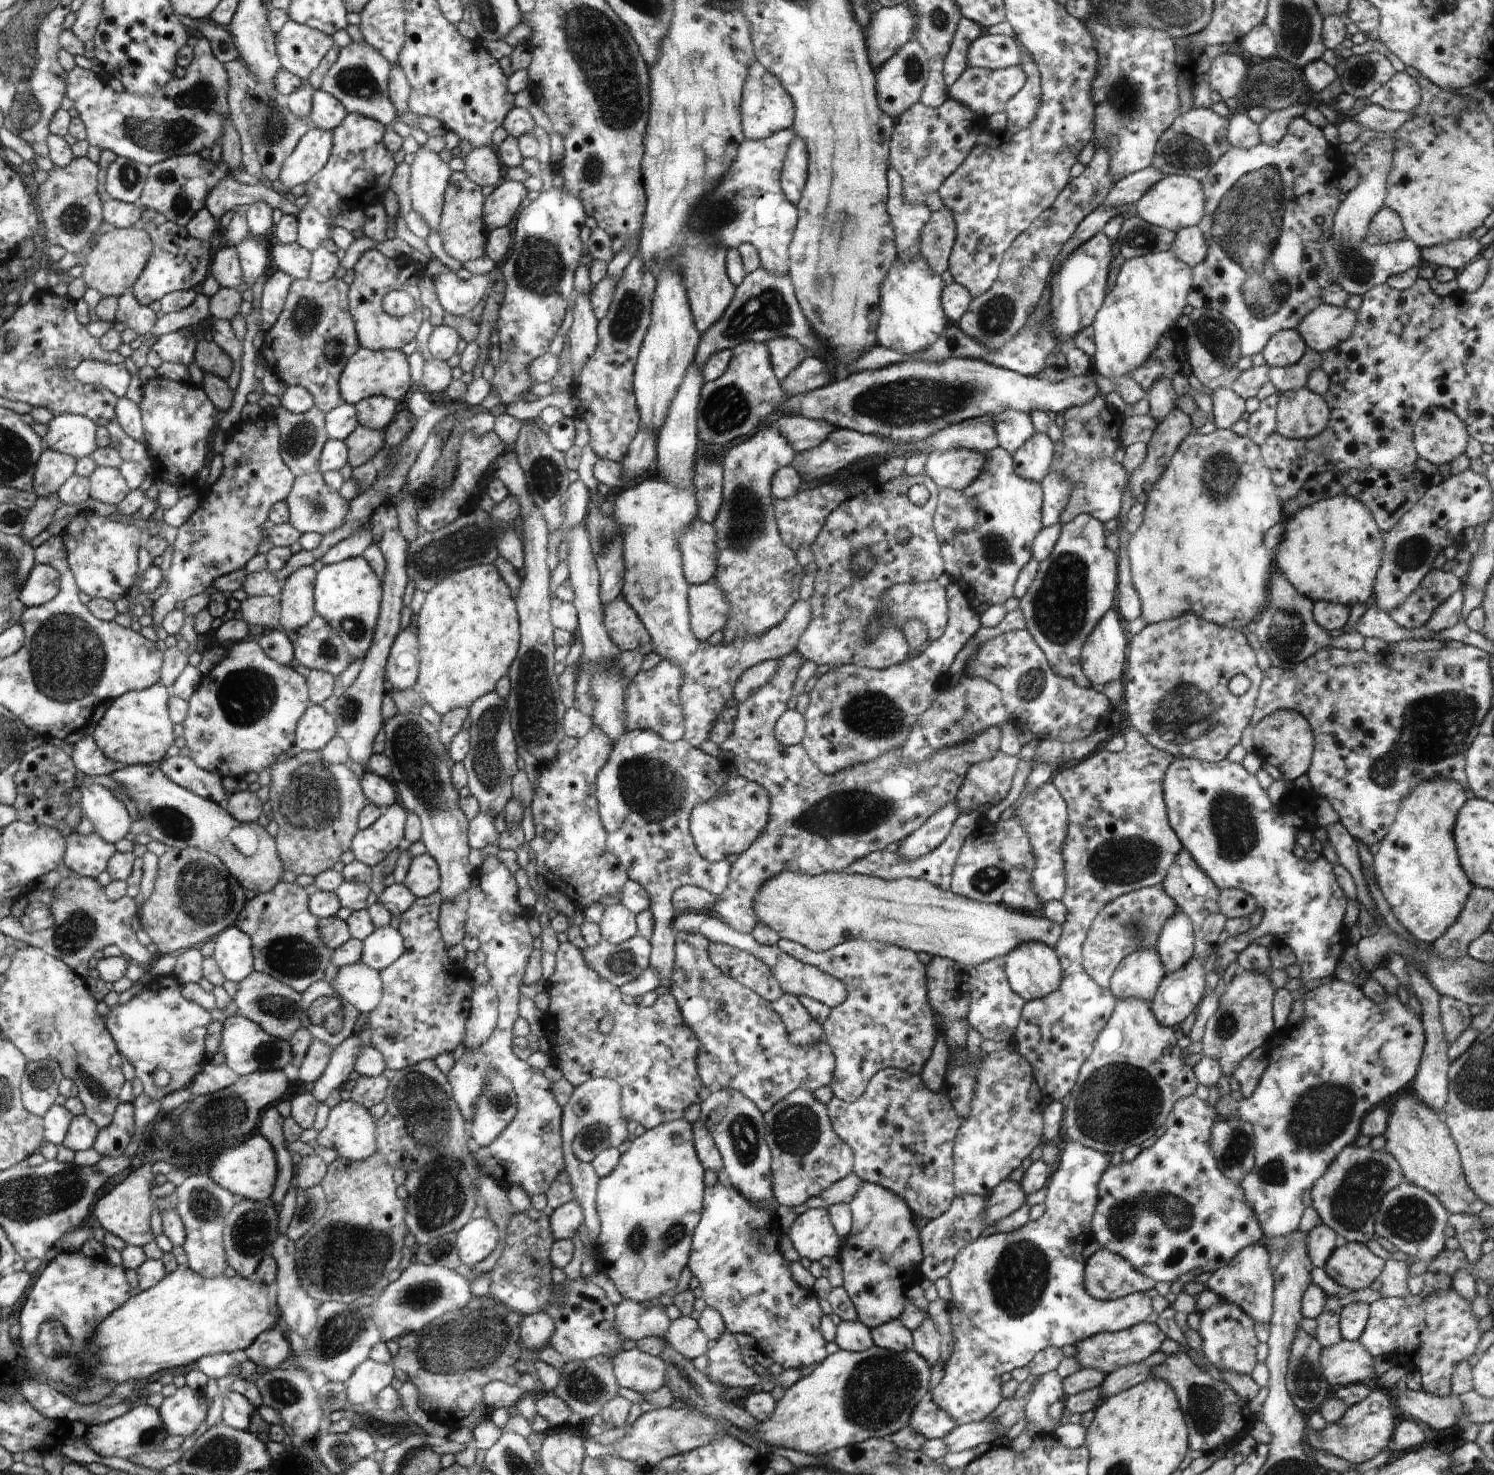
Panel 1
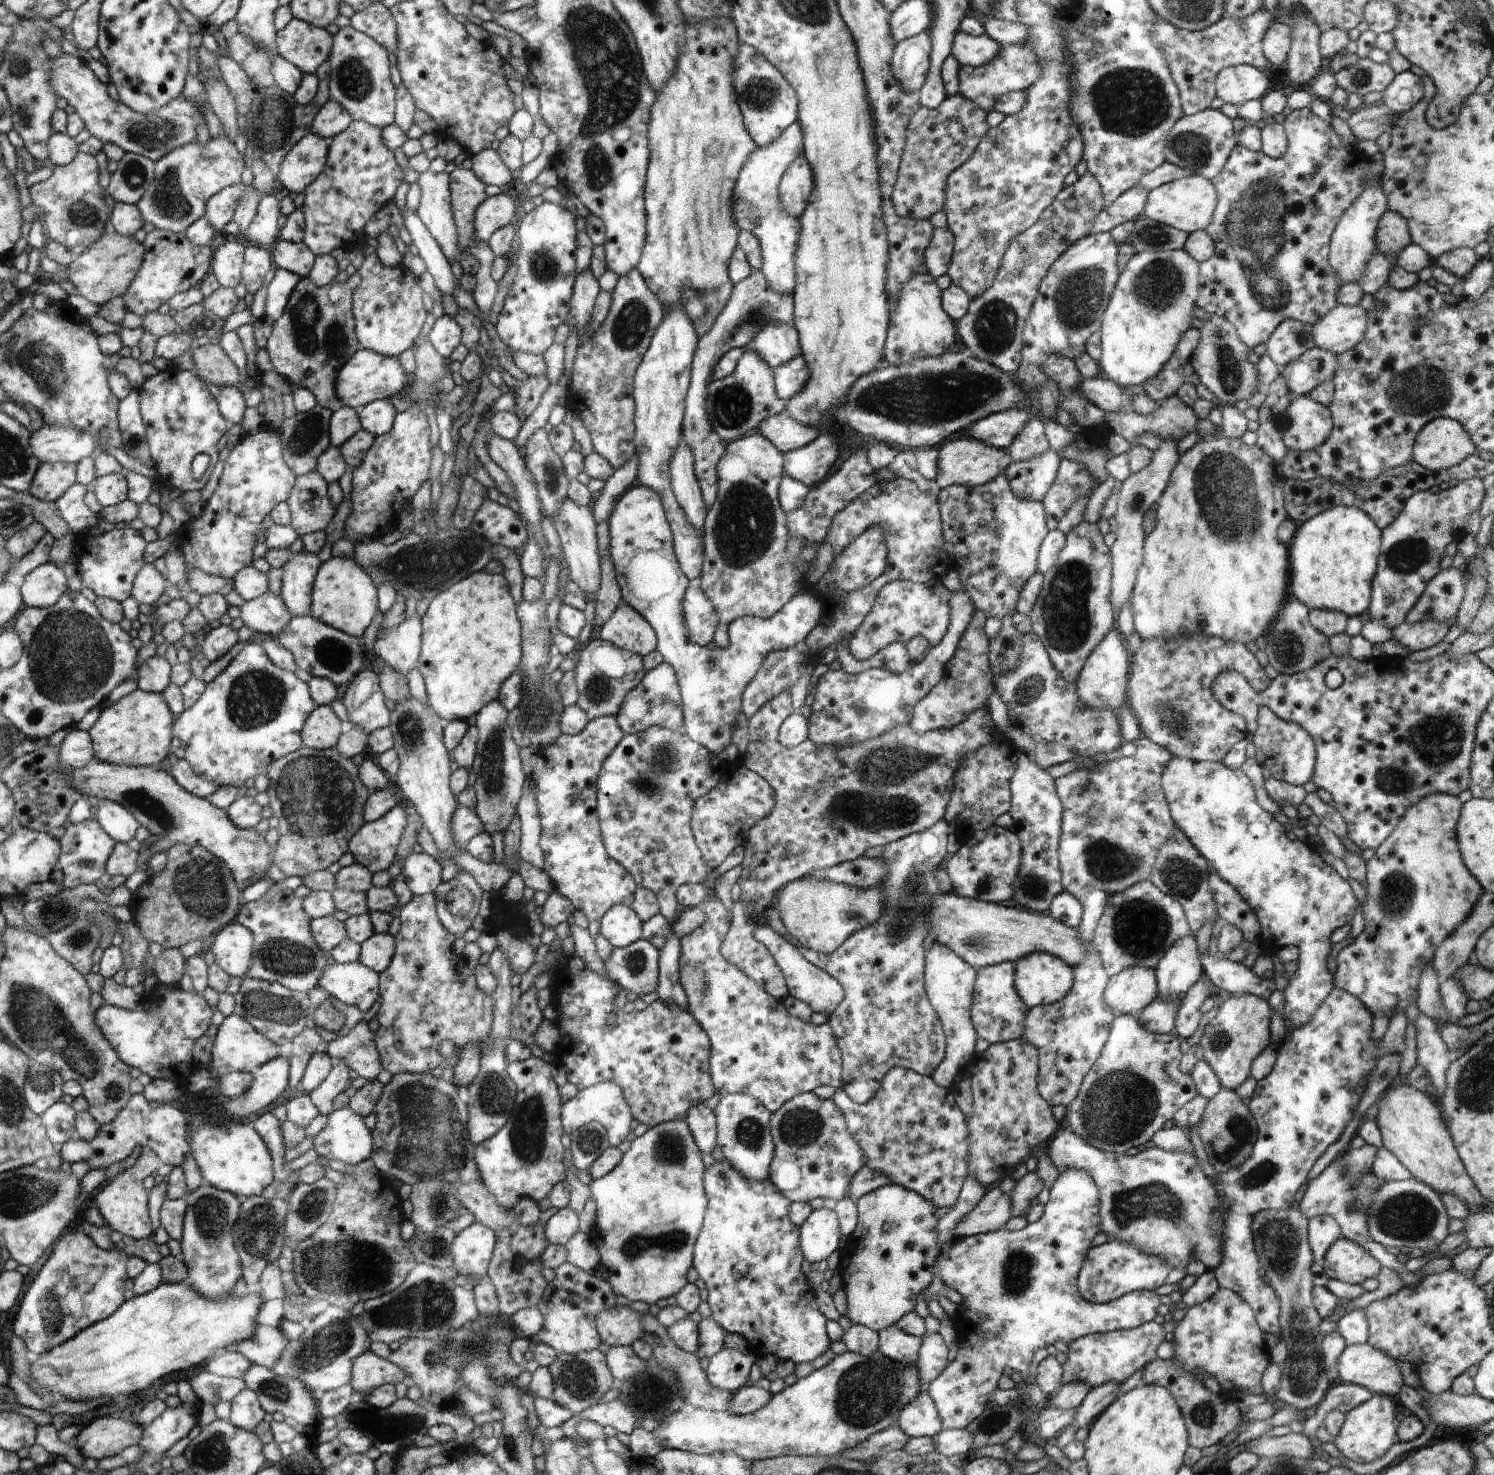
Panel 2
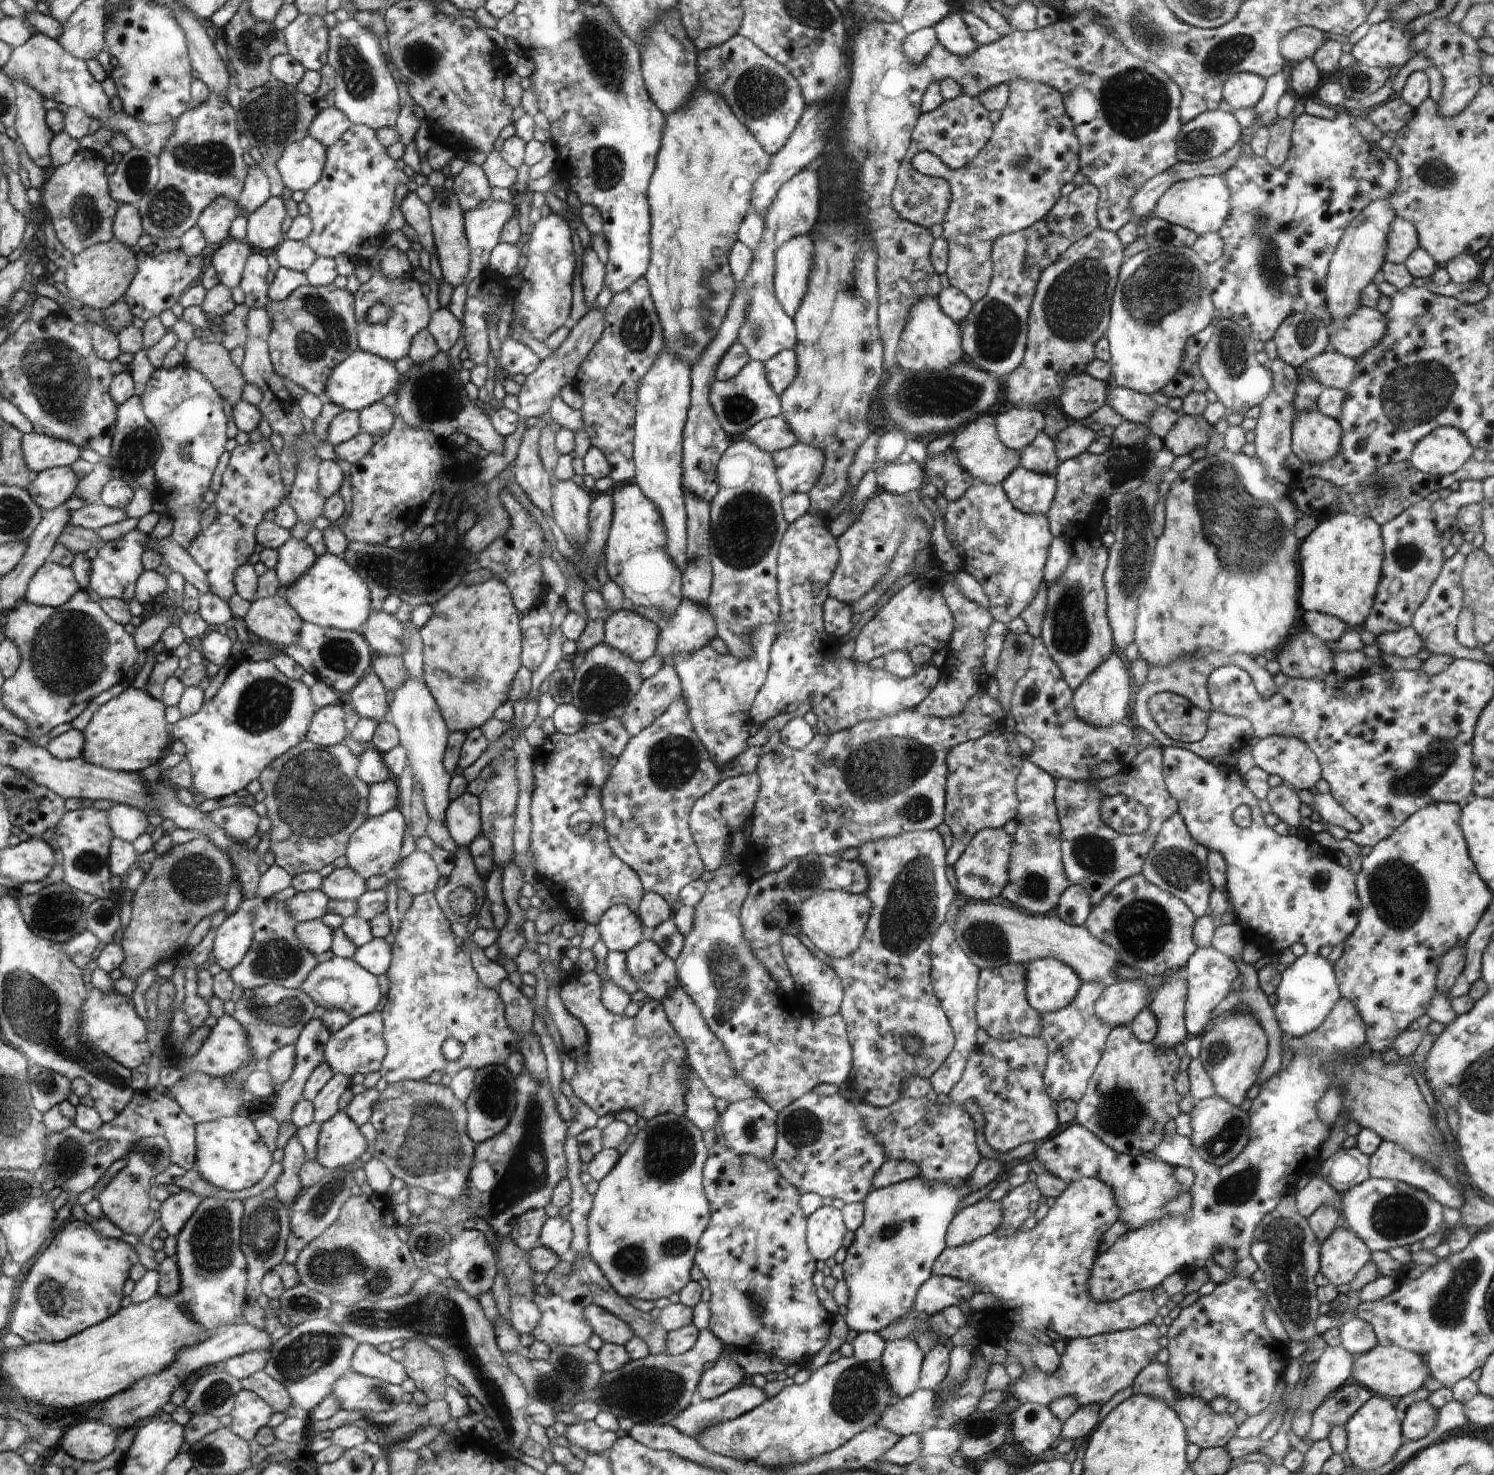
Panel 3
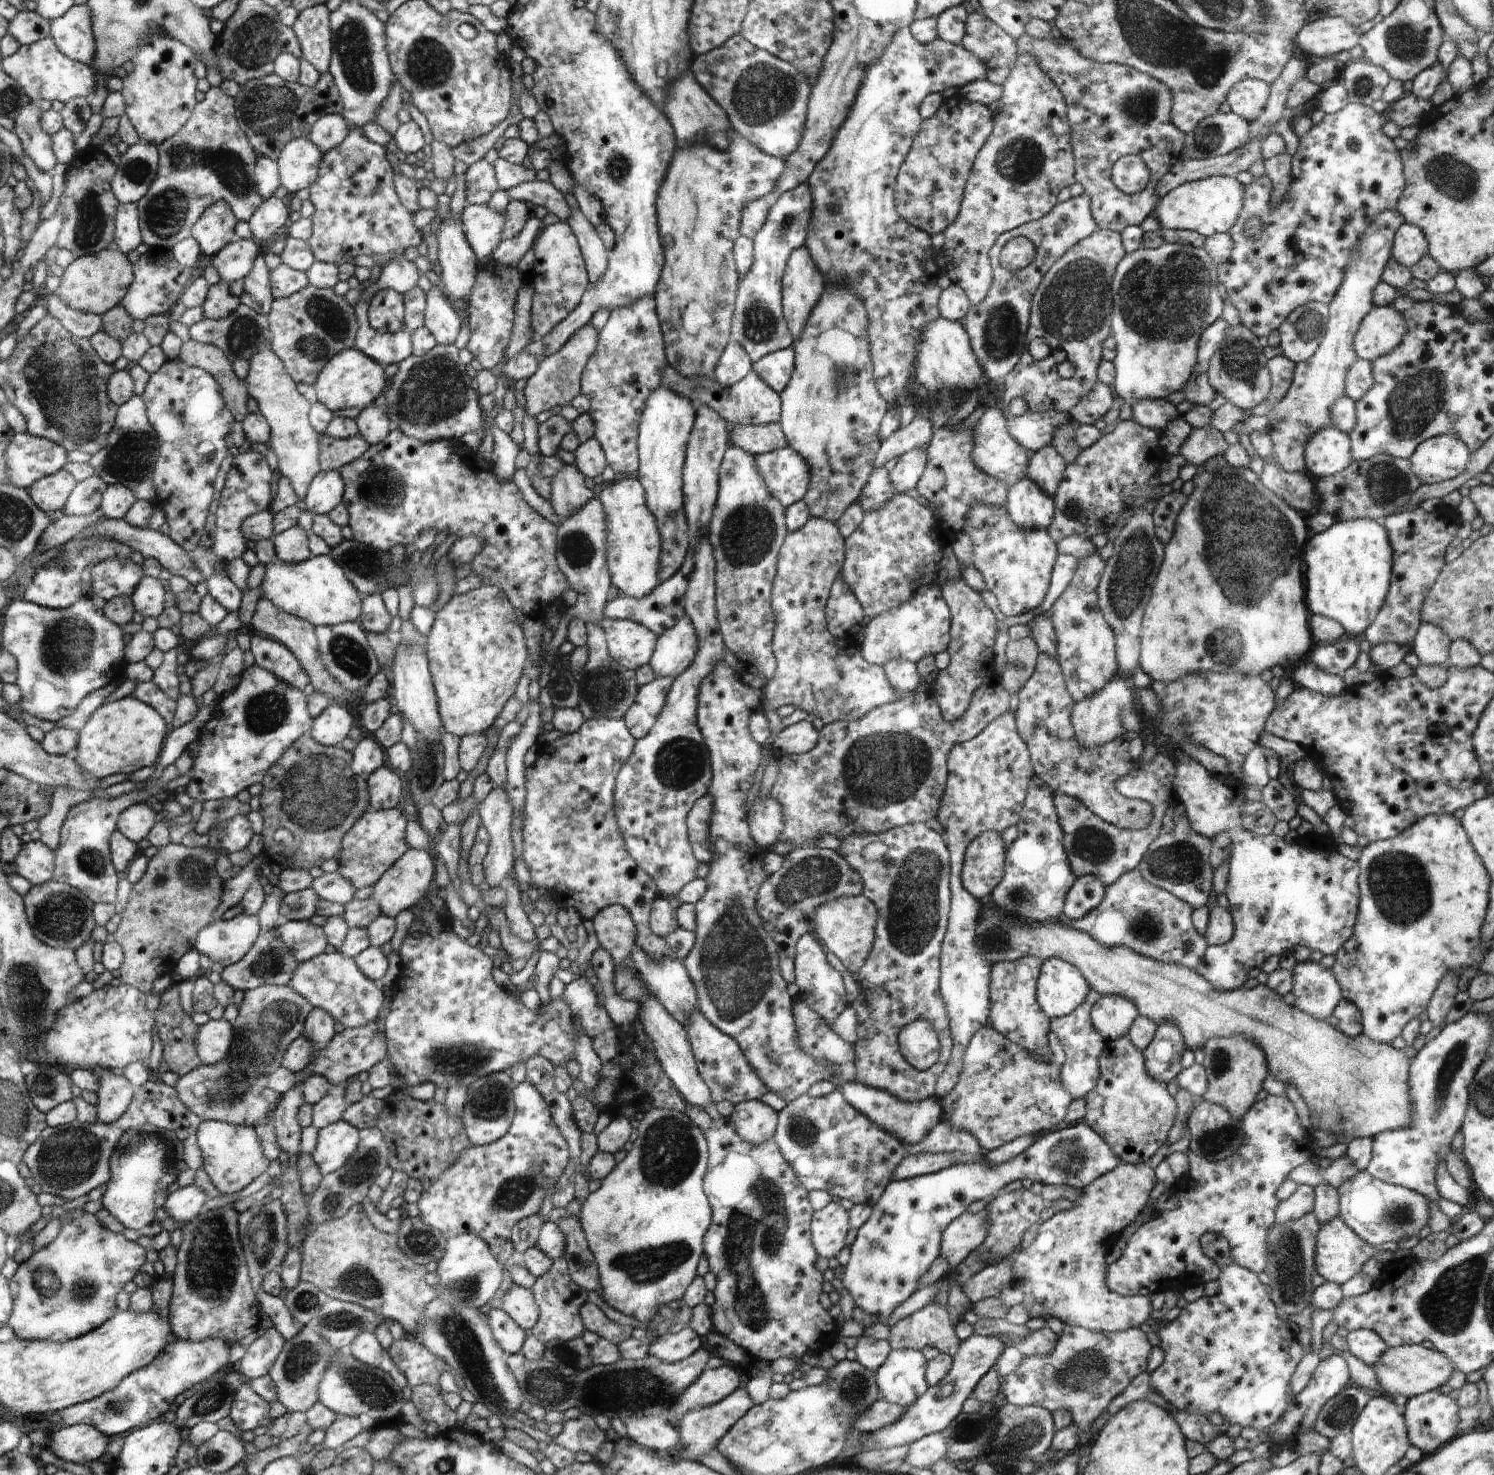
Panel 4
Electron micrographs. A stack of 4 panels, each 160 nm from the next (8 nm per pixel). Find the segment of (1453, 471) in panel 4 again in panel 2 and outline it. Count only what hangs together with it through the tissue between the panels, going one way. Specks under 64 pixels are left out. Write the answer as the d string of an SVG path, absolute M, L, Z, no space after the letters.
M1436 417L1417 434L1411 457L1424 468L1443 471L1477 452L1468 431L1457 420Z

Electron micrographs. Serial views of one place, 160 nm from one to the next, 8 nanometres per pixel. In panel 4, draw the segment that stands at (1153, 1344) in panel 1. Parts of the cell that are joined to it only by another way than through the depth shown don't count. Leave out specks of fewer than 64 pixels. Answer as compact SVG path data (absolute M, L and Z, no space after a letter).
M1064 1325L1064 1331L1057 1338L1058 1344L1050 1354L1024 1356L1016 1372L1002 1378L1001 1390L1008 1403L1015 1406L1040 1406L1050 1413L1068 1410L1073 1423L1080 1426L1081 1449L1086 1449L1092 1442L1086 1439L1092 1424L1136 1376L1147 1371L1152 1346L1139 1327L1104 1333Z

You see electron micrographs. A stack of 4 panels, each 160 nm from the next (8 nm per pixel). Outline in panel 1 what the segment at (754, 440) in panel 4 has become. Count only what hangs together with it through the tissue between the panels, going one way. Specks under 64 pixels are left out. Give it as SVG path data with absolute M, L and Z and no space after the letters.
M797 414L780 415L771 425L787 438L798 454L818 447L835 429L825 420L809 419Z

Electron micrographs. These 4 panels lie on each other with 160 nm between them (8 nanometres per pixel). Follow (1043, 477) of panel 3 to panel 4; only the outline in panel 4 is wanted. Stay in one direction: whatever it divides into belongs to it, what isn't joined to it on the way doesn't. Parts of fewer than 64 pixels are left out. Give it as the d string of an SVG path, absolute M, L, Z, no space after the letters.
M1028 476L1008 485L1005 506L1022 532L1047 530L1056 512L1052 496L1036 487Z

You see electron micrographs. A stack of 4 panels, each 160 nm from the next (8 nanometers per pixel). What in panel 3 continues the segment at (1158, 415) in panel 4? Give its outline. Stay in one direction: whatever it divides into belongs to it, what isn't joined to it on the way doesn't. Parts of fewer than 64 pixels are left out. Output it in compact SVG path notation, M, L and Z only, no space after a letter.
M1122 386L1108 390L1106 405L1127 422L1140 425L1147 425L1152 412L1159 408L1150 395L1138 393Z

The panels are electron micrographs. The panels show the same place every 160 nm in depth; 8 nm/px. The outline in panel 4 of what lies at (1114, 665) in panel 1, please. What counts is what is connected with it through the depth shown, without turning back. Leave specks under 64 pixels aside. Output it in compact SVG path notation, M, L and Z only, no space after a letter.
M1120 673L1116 674L1112 680L1108 680L1099 692L1094 692L1092 696L1086 696L1083 700L1076 702L1071 716L1076 740L1080 744L1084 744L1086 748L1094 748L1094 746L1102 746L1102 744L1112 742L1120 734L1125 733L1124 726L1122 726L1124 724L1122 714L1124 714L1124 708L1130 706L1133 696L1134 689L1131 681Z

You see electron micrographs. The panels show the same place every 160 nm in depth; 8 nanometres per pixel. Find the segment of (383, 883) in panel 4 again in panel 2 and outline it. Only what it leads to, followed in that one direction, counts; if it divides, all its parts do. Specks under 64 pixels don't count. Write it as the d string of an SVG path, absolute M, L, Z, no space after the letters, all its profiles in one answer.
M411 852L402 864L404 875L413 895L428 895L437 890L442 864L428 853Z

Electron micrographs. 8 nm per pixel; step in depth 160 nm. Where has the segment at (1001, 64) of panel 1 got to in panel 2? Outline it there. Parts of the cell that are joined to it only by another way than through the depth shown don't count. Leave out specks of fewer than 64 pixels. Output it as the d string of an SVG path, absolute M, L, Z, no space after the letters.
M958 30L951 48L951 55L960 66L977 67L988 64L994 59L1000 47L1002 46L999 43L986 34L974 36Z

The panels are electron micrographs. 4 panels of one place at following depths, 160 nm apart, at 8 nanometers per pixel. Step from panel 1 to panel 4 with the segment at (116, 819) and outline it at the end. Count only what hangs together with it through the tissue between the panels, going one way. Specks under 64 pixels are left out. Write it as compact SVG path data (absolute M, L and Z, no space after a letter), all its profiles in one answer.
M146 803L134 804L119 817L118 830L131 842L138 845L152 831L152 826L157 824L154 810Z

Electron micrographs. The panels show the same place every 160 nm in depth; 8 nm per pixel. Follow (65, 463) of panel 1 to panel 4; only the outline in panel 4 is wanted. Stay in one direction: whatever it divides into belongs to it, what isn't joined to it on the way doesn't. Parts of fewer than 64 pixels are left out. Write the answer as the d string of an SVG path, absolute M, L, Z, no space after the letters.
M65 467L60 472L38 480L29 491L44 513L56 512L66 507L67 500L77 486L75 477Z

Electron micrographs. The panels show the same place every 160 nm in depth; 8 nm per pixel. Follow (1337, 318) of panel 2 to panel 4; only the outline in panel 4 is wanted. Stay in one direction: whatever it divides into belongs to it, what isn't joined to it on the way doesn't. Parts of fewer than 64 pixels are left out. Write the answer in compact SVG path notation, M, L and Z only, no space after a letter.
M1375 307L1360 322L1352 348L1356 358L1372 363L1372 360L1392 352L1406 334L1406 322L1402 313L1394 308Z

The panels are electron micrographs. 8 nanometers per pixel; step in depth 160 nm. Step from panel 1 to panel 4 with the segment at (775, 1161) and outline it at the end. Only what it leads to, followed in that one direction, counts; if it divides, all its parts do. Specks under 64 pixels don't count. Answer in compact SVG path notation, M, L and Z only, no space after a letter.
M838 1089L824 1097L802 1095L788 1103L779 1113L773 1140L804 1188L808 1191L822 1190L830 1196L851 1200L854 1205L874 1206L879 1203L886 1188L894 1180L896 1168L907 1156L896 1136L878 1128L864 1114L850 1106Z

